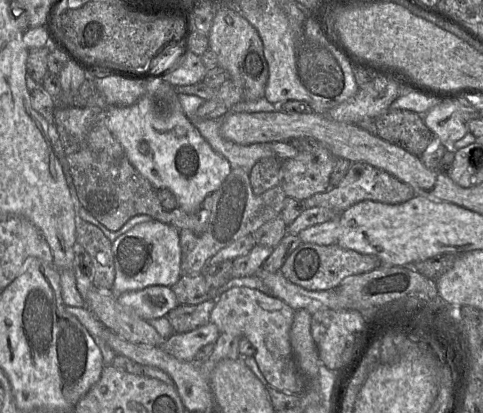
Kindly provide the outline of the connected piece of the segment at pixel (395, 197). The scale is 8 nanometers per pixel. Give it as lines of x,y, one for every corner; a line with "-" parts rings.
354,162
351,164
346,176
336,187
330,187
326,192
317,193
303,200
305,209
324,207
342,213
352,205
366,200
385,204
404,203
416,196
413,188
392,176
386,171
378,169
368,163

